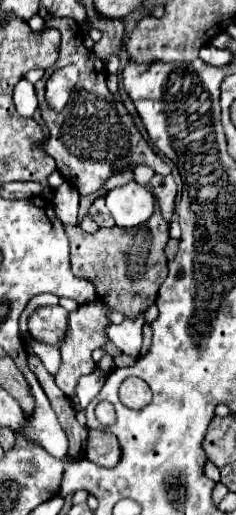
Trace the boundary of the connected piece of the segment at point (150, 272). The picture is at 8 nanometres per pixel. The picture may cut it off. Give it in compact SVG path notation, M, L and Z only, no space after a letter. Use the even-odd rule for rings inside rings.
M158 201L154 215L146 225L122 229L98 229L96 233L86 233L79 225L65 225L69 239L72 271L76 277L90 279L96 287L98 297L114 311L120 311L128 319L134 319L138 313L146 311L156 301L156 293L168 273L164 247L168 243L168 221L164 221ZM140 227L146 227L146 233L140 233Z

